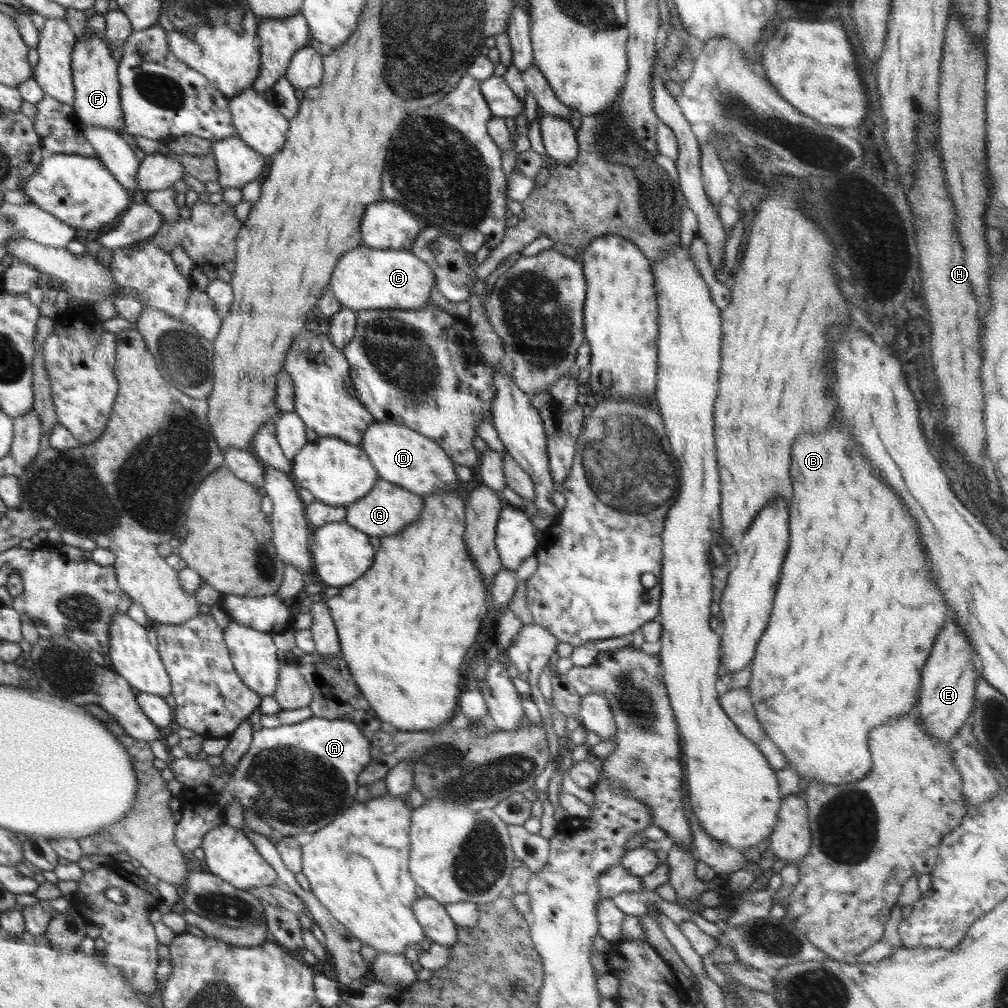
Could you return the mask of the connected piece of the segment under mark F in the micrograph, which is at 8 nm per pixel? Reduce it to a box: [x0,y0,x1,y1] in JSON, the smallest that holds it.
[73,28,125,131]

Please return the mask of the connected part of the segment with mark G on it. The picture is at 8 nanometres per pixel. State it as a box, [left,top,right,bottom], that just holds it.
[345,478,423,536]

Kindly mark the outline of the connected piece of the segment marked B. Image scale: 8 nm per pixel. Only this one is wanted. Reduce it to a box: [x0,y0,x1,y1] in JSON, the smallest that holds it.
[746,416,950,790]

